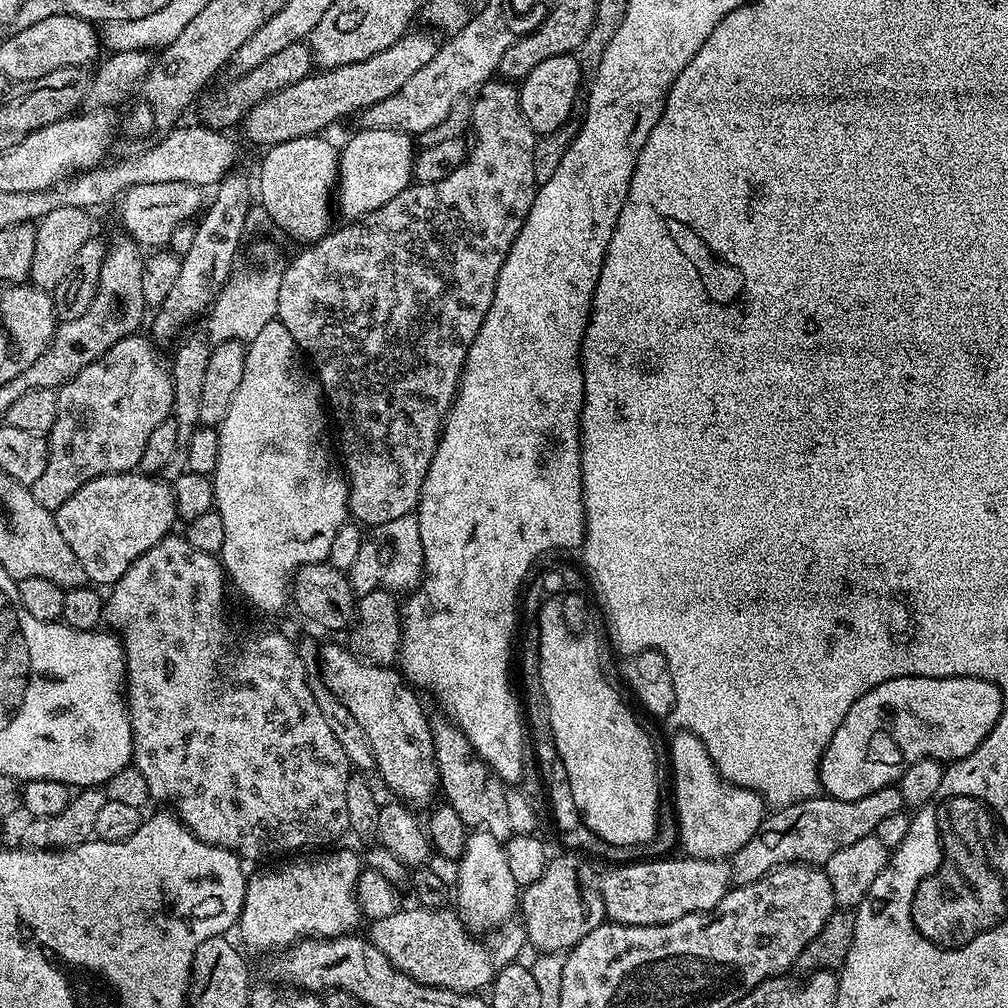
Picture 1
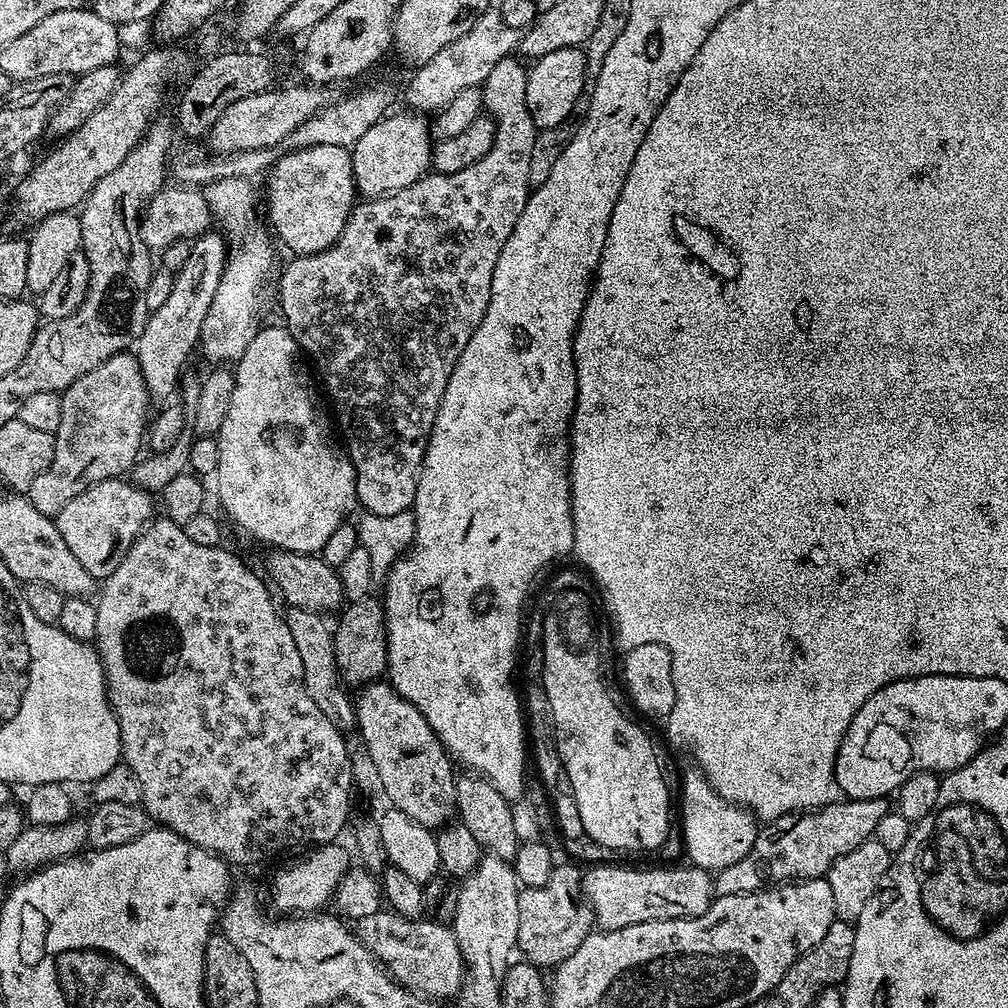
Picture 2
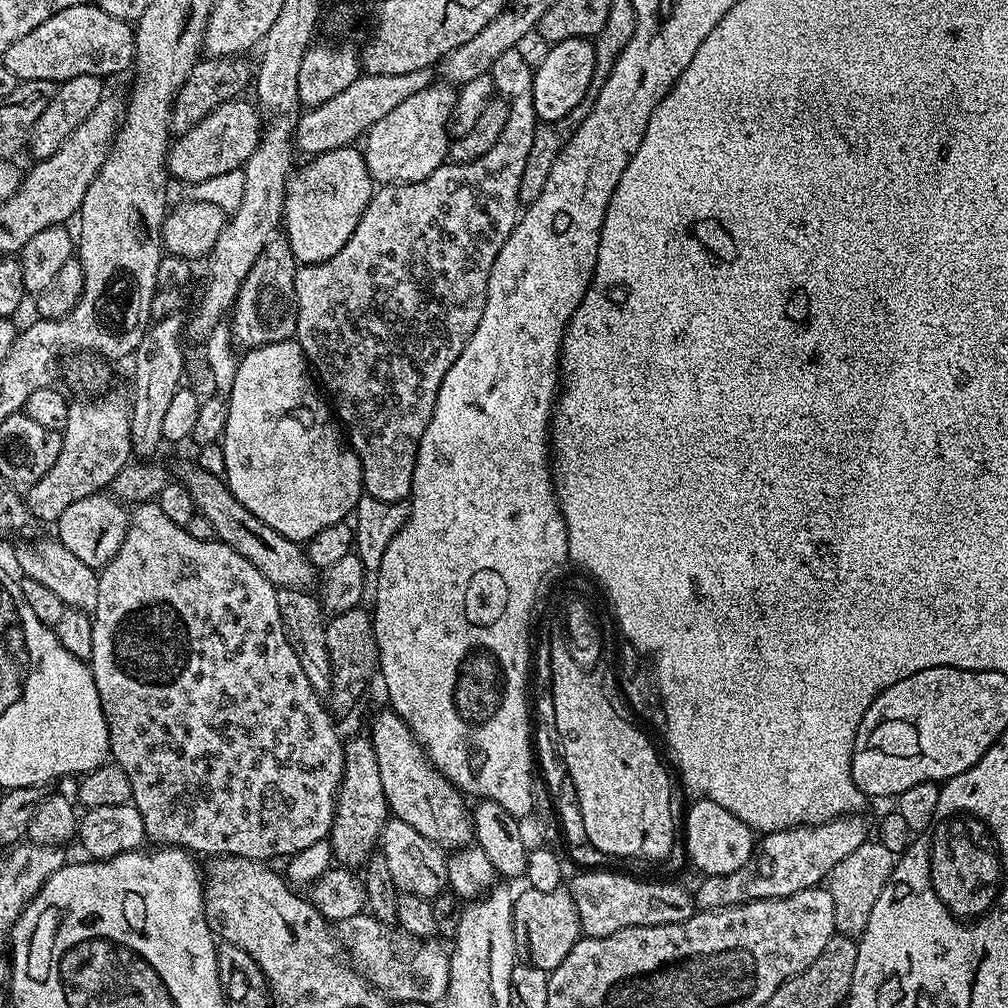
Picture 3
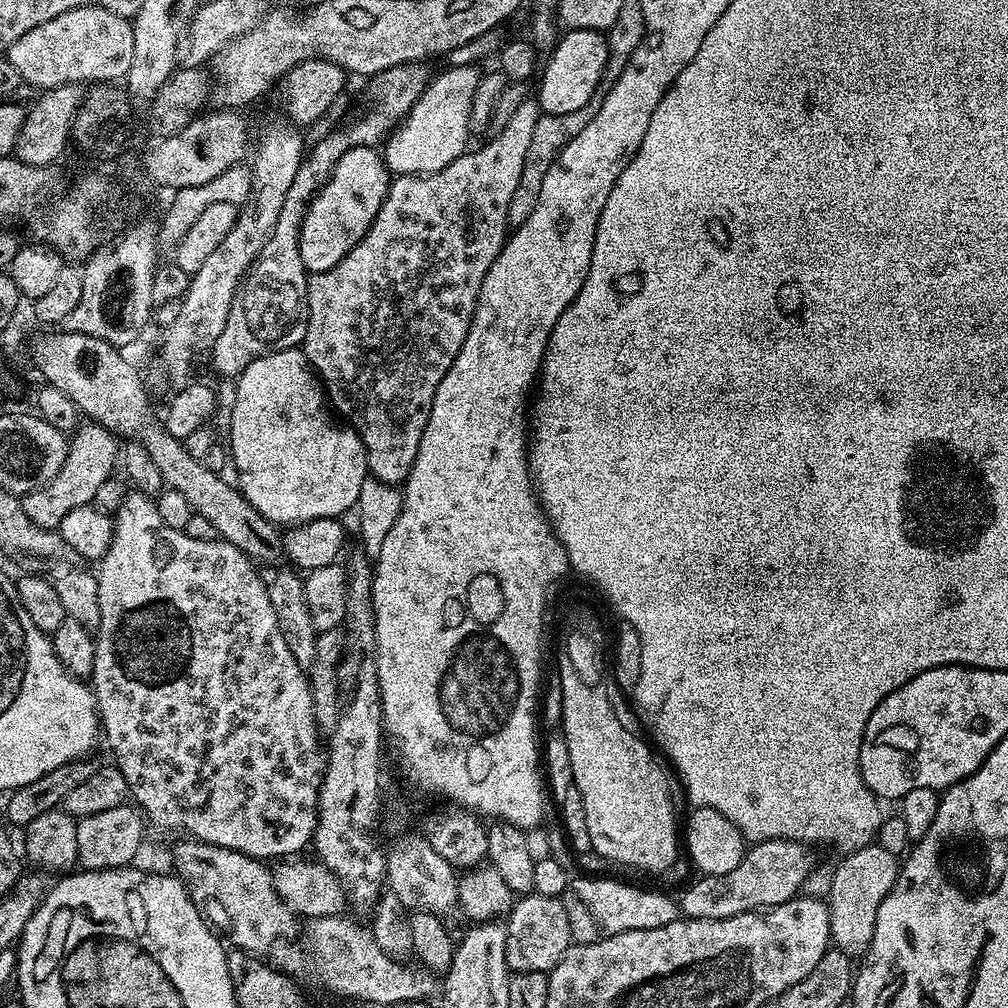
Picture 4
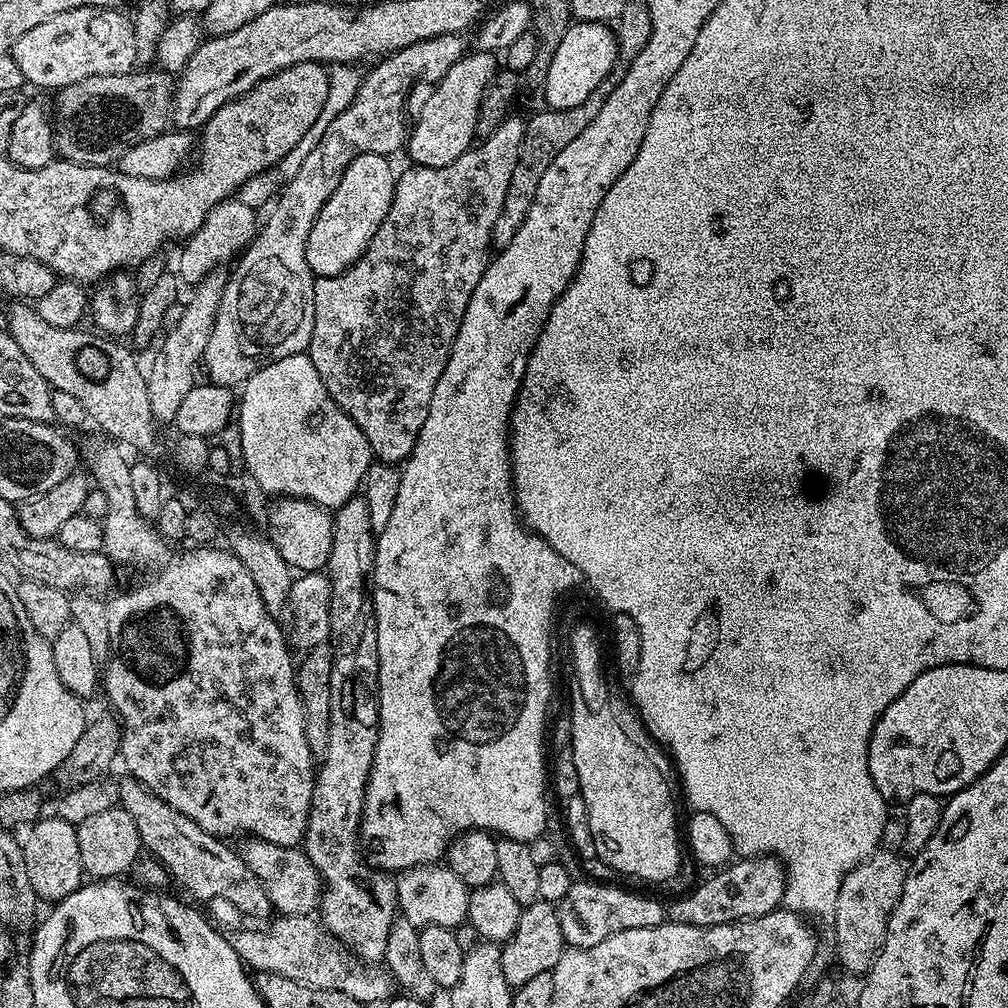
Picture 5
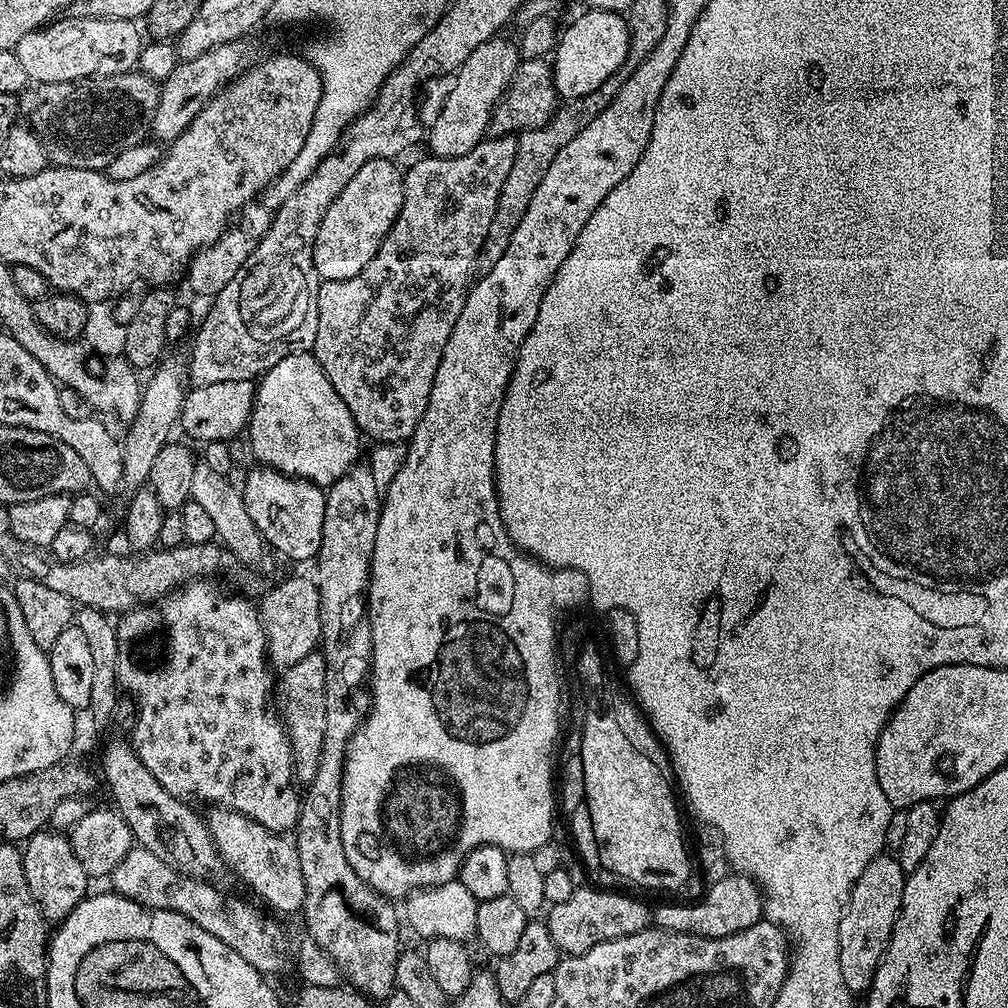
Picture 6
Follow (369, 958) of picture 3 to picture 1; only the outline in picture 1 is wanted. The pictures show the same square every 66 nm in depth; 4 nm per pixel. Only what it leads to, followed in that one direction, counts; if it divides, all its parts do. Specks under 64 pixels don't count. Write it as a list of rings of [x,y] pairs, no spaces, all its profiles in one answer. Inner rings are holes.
[[[401,907],[390,918],[371,921],[372,929],[366,932],[386,958],[398,970],[423,984],[438,986],[455,992],[479,993],[487,989],[500,969],[517,963],[519,954],[526,948],[523,923],[509,922],[499,925],[491,933],[488,944],[475,940],[473,933],[460,921],[459,915],[448,908]]]

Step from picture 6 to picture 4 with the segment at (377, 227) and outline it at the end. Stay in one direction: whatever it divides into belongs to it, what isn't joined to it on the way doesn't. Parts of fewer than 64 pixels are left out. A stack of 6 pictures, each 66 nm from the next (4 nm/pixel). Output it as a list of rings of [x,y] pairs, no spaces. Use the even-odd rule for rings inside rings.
[[[358,146],[346,150],[346,154],[338,158],[330,178],[308,204],[300,227],[300,253],[309,273],[325,272],[338,266],[338,262],[342,262],[342,258],[354,250],[366,230],[370,230],[386,198],[389,183],[388,165],[376,148]]]

